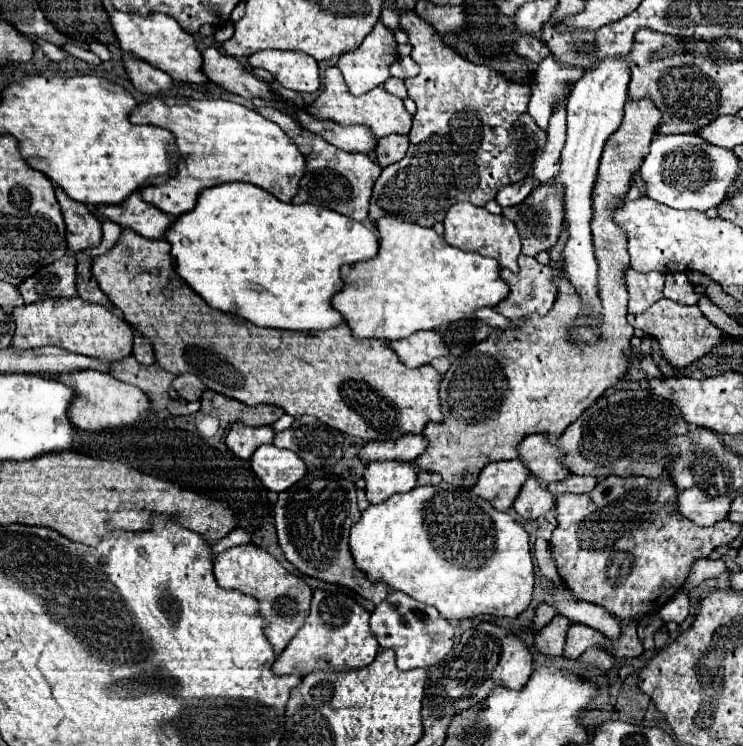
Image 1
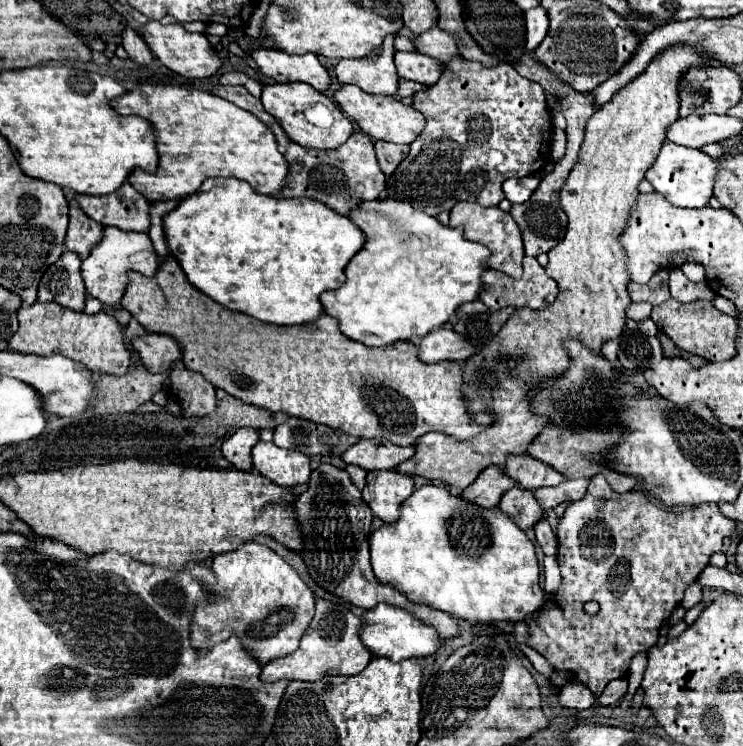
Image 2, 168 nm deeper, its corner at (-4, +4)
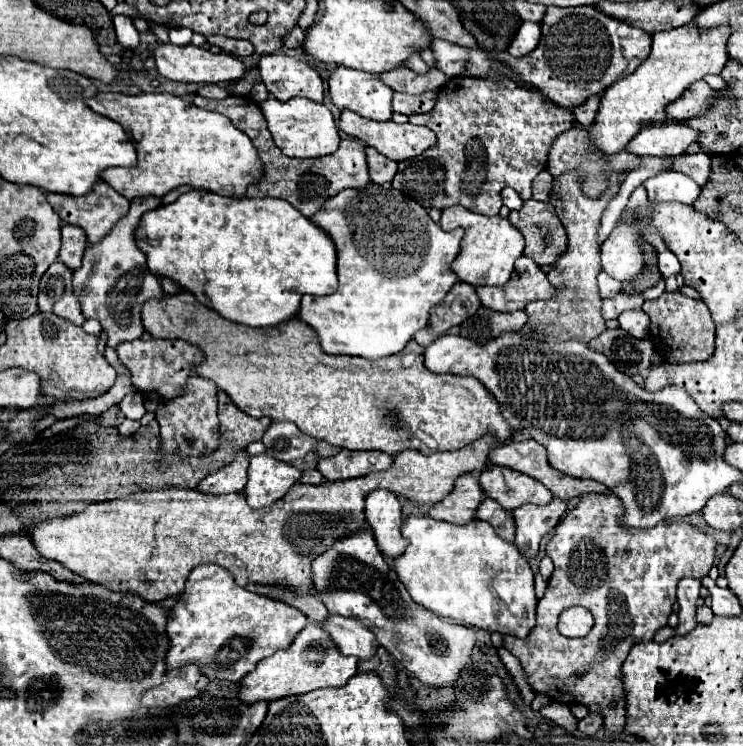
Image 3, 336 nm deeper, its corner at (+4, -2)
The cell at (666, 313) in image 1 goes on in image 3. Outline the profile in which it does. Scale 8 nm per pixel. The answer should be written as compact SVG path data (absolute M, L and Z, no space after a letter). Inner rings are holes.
M663 292L657 300L645 300L643 312L649 314L649 340L653 342L655 350L667 361L669 356L689 363L705 360L715 350L715 324L707 306L701 300L687 298L679 292Z

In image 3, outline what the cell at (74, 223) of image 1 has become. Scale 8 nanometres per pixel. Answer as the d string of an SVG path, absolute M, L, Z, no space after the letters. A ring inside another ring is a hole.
M65 224L63 230L63 246L61 246L61 252L59 252L59 260L71 270L79 270L81 268L81 262L83 262L83 252L87 248L87 238L85 238L85 232L77 226L69 226Z

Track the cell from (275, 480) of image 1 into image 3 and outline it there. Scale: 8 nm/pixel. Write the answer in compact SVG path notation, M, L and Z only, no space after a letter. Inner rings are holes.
M259 454L249 462L249 480L245 486L245 496L249 506L263 508L287 494L287 490L299 480L301 472L287 462Z

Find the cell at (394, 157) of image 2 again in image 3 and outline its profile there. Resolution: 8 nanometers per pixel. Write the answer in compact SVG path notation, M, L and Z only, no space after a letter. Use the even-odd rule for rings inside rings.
M367 148L367 166L369 166L369 176L375 184L387 184L393 180L397 174L397 164L383 154L379 154L375 148Z

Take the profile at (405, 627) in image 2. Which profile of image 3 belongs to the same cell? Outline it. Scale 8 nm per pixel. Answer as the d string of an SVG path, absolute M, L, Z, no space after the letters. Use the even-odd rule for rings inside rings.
M329 612L329 618L321 622L321 628L333 638L337 650L345 656L371 658L377 650L375 634L357 618L345 618Z

